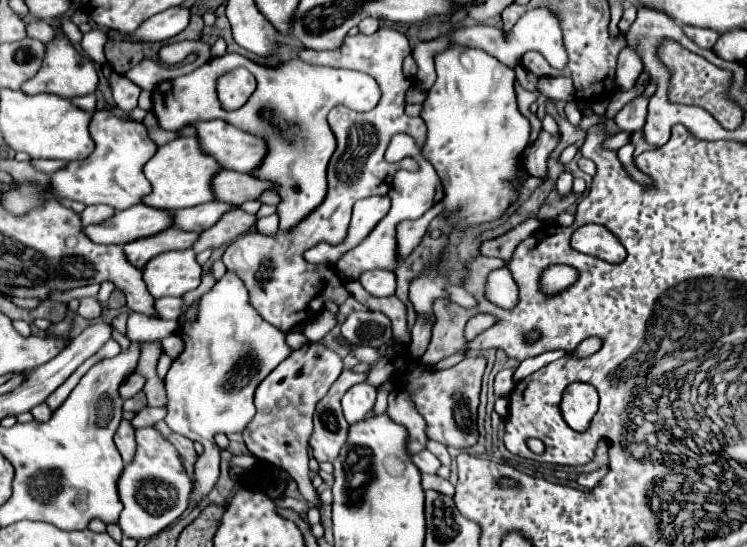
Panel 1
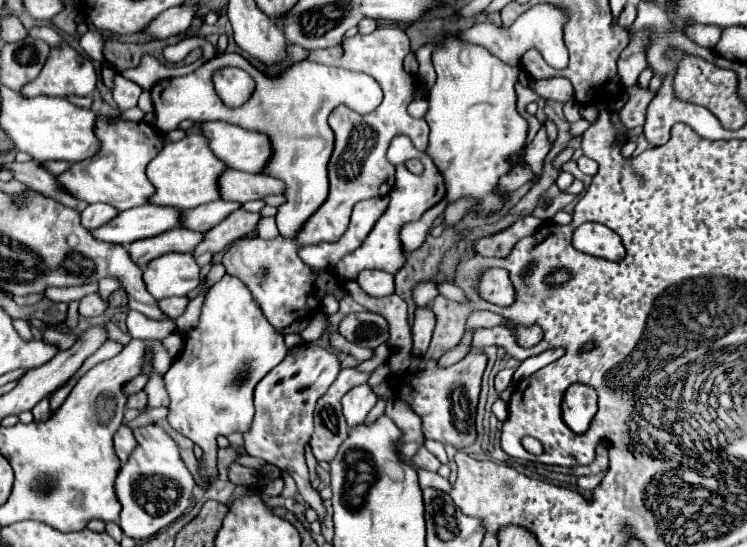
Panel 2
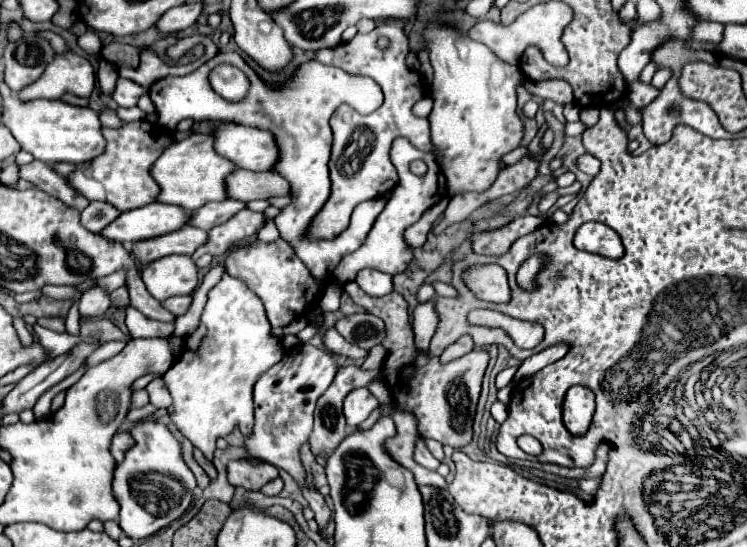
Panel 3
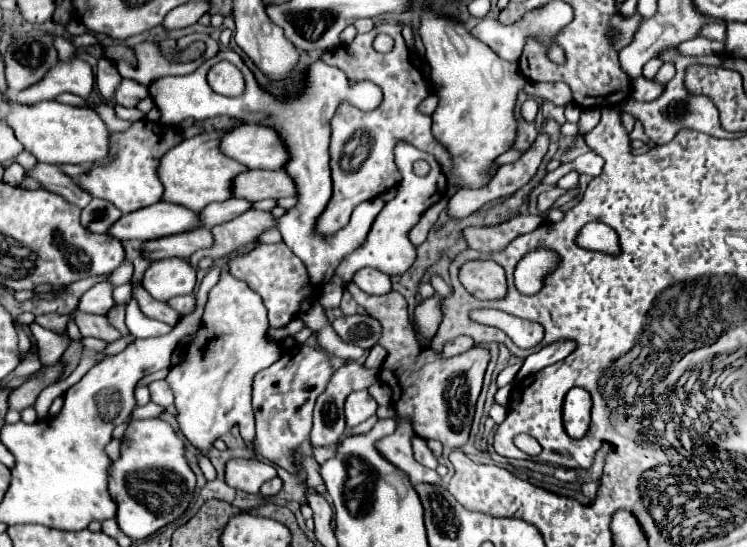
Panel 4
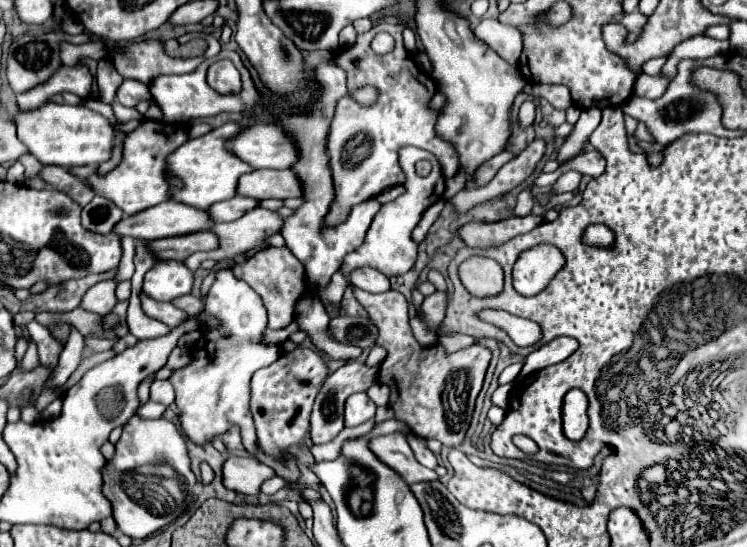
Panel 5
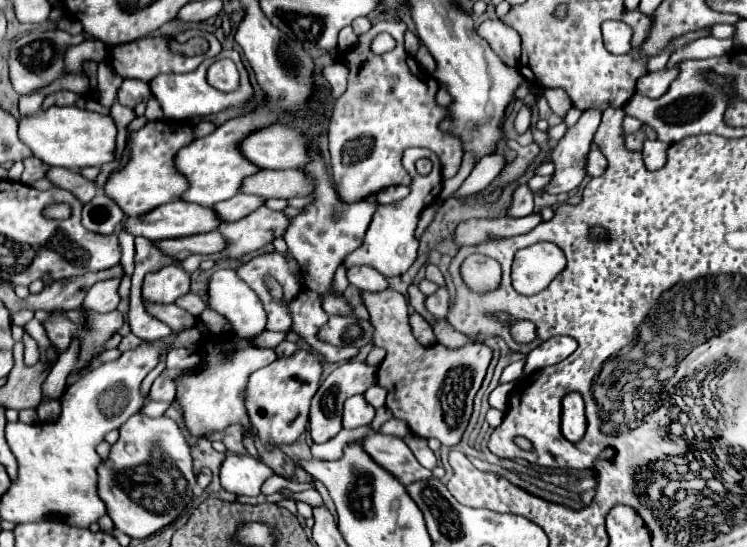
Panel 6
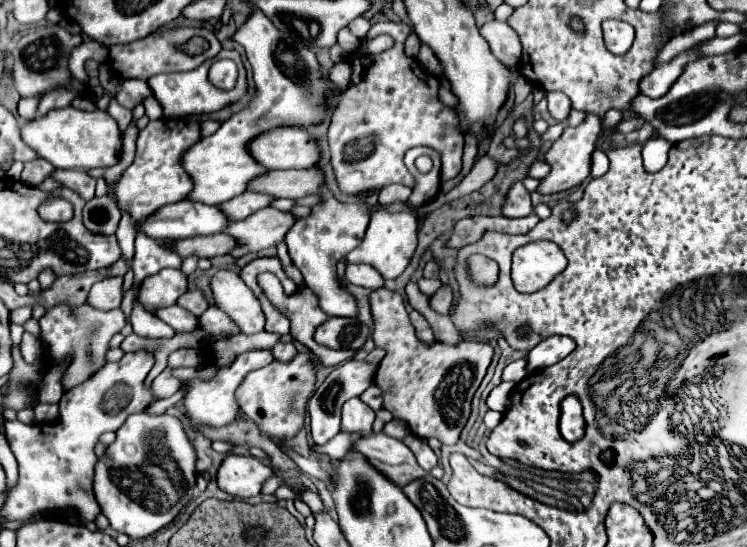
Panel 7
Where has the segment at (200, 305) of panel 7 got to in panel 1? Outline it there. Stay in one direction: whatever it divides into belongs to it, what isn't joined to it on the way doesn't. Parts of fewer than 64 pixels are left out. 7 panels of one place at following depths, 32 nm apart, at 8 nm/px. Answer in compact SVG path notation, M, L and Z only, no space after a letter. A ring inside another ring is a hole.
M158 298L154 302L156 318L162 318L162 320L178 320L180 308L182 308L182 298Z

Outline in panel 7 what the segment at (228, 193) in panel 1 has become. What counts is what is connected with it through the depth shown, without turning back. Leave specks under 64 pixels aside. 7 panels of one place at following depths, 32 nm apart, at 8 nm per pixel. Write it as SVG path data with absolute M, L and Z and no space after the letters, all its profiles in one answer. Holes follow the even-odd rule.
M270 170L248 182L248 192L272 198L302 198L318 194L324 174L320 170Z

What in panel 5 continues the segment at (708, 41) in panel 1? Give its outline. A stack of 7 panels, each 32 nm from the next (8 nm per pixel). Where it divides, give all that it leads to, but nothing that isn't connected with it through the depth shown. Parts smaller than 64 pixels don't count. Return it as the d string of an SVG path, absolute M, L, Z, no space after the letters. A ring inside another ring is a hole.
M718 24L718 26L710 26L704 30L704 36L716 38L716 40L728 40L728 26L726 24Z

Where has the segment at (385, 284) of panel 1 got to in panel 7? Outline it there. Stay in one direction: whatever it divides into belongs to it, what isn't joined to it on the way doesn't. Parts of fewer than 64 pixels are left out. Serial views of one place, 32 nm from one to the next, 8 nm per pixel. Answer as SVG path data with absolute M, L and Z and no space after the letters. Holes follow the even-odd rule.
M348 264L346 280L350 284L356 284L356 286L362 286L368 290L384 288L384 278L372 266L366 266L366 264Z

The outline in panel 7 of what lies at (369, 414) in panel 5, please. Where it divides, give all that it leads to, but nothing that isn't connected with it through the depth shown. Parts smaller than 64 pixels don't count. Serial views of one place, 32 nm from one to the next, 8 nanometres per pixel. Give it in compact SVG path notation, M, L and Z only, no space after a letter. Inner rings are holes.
M358 396L344 404L342 430L360 432L362 436L368 436L372 432L372 422L374 422L374 410L370 406L366 406Z

